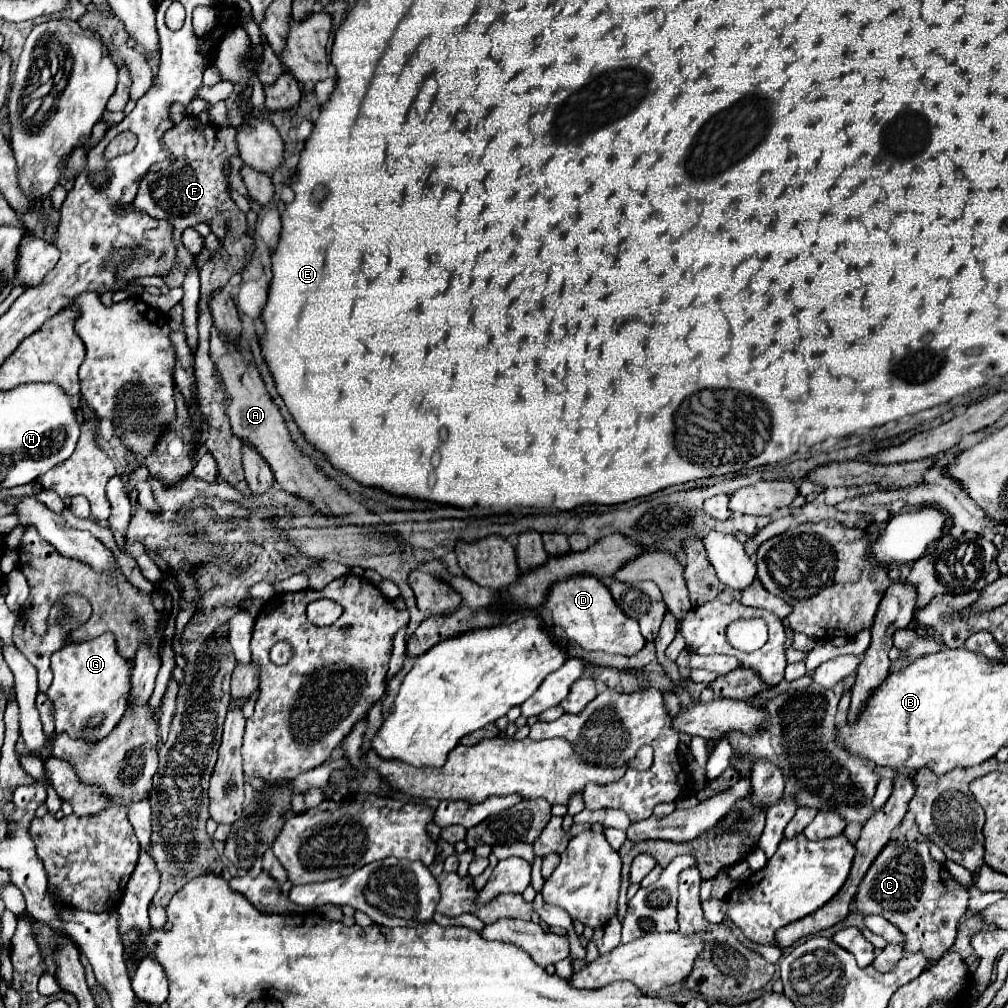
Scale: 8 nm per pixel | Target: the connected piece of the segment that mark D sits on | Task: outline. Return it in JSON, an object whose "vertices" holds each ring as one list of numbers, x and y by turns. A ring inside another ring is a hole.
{"vertices":[[573,576,553,584,545,596,543,608,551,614,557,630,563,632,571,644,577,644,587,652,601,650,609,654,633,656,647,644,637,628,637,622,629,622,629,618,613,602,607,586,597,576]]}

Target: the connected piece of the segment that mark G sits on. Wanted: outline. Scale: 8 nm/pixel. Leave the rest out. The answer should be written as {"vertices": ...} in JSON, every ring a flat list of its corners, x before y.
{"vertices":[[101,634,97,638,75,644,67,644,51,658,53,682,47,696,55,706,57,732,67,732,71,738,97,742,105,738,121,720,121,708,129,696,129,666,125,658,117,654,113,634]]}

